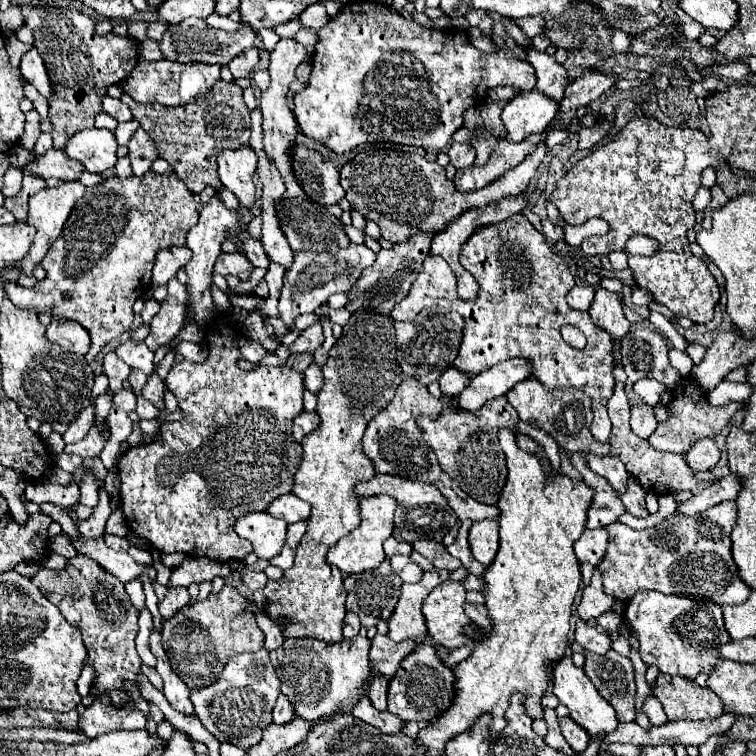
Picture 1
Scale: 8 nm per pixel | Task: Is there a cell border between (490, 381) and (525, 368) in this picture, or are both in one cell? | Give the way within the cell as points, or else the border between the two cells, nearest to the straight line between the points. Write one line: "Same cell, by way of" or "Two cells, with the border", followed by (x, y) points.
Same cell, by way of (507, 382)

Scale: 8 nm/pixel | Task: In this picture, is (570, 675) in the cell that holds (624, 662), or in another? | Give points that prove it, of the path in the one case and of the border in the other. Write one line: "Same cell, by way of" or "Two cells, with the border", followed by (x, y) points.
Two cells, with the border (583, 668), (585, 675), (593, 682), (601, 697), (606, 699), (615, 709), (620, 724)

